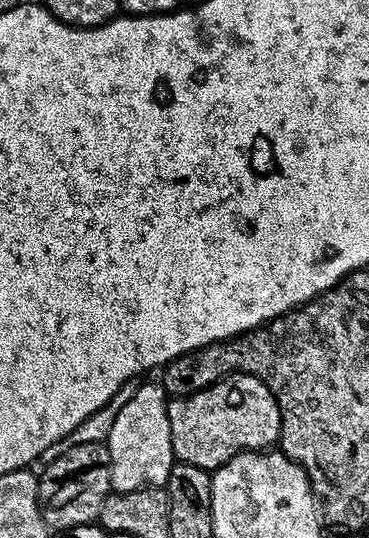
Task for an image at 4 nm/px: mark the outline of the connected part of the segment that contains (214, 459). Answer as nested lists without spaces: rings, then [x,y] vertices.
[[[233,372],[219,382],[168,403],[170,440],[176,462],[217,470],[228,459],[246,450],[275,447],[280,441],[280,409],[266,384],[253,374]]]

